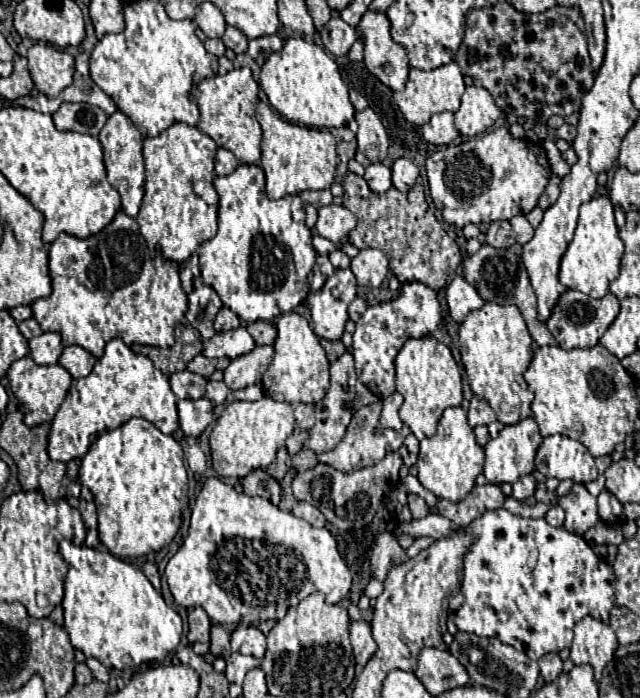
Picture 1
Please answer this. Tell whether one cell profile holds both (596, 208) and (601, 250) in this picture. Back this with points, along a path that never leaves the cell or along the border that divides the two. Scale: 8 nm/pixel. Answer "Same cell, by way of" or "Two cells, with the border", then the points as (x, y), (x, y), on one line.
Same cell, by way of (598, 229)

